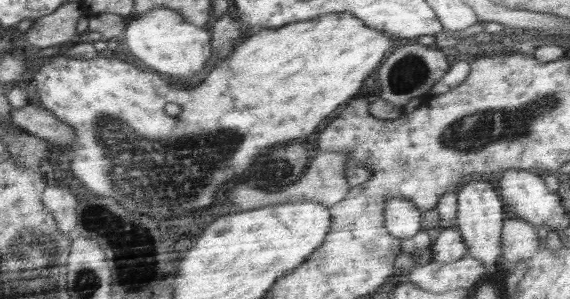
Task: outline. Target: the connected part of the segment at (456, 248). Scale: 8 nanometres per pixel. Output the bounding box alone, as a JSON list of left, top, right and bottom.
[430,225,467,265]

